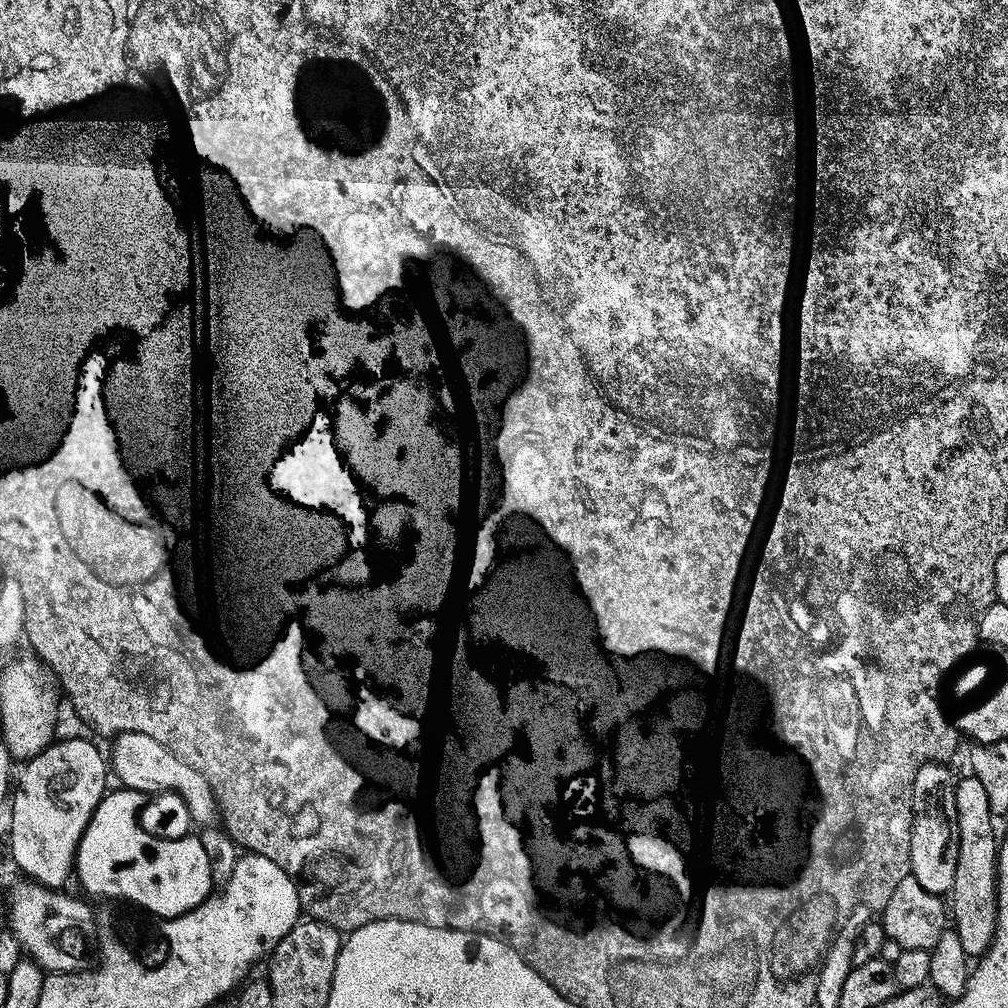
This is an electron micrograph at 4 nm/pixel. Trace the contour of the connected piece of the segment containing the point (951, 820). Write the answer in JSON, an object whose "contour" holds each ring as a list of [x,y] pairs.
{"contour":[[[944,762],[923,764],[912,783],[912,837],[910,838],[911,875],[922,886],[922,890],[930,890],[930,894],[944,898],[954,886],[954,874],[958,870],[958,806],[956,805],[957,777],[952,777],[949,765]]]}

